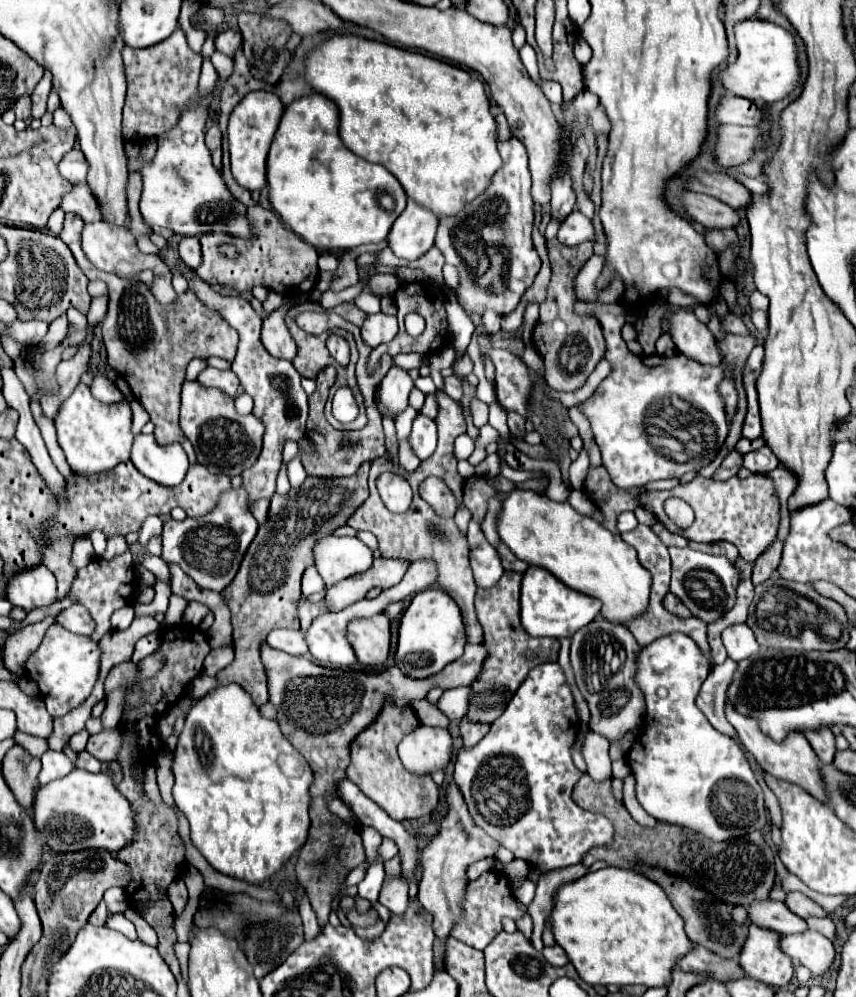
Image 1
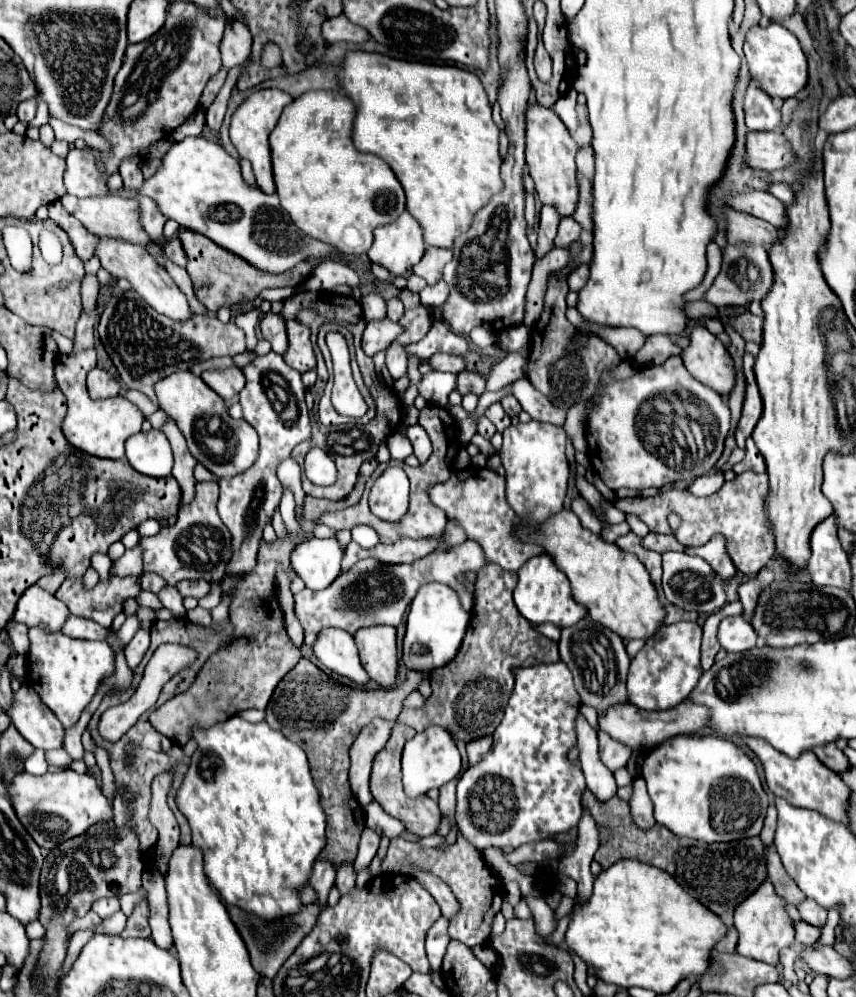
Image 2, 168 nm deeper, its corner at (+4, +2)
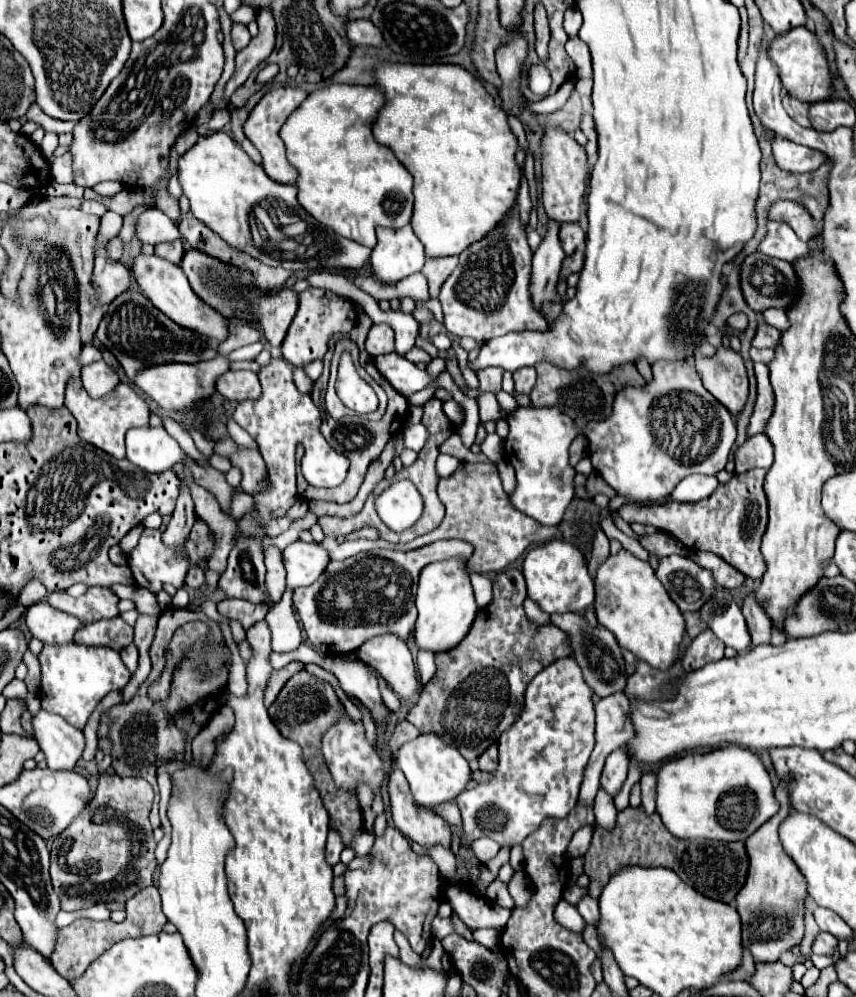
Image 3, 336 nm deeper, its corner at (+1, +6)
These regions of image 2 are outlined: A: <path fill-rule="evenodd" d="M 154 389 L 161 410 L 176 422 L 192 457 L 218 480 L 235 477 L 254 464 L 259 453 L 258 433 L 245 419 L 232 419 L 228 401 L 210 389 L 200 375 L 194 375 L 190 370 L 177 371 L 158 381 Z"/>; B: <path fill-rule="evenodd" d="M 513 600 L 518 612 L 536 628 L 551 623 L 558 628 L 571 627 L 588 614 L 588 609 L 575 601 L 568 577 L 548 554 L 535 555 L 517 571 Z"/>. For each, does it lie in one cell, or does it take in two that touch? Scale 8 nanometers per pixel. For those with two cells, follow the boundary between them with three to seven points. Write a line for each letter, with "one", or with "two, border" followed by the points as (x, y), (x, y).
A: one
B: one

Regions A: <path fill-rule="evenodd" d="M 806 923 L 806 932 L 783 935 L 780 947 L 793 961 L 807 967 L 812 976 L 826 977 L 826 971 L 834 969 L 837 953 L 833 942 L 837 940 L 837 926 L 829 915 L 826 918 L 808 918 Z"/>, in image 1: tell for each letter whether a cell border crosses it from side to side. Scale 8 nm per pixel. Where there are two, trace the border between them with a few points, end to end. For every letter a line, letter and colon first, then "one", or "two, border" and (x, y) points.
A: two, border (808, 928), (823, 934), (832, 942)

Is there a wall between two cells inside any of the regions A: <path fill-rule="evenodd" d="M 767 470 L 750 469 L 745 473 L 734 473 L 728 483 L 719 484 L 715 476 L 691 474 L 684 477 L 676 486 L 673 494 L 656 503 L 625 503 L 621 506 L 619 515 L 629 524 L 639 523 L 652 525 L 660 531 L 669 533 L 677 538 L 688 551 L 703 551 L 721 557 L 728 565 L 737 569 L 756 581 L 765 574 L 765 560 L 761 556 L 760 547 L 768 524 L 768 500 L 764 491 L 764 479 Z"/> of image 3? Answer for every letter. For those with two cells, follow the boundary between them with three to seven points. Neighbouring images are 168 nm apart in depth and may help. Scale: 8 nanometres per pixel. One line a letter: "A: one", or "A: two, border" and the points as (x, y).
A: two, border (720, 484), (713, 492), (693, 502), (665, 500)

